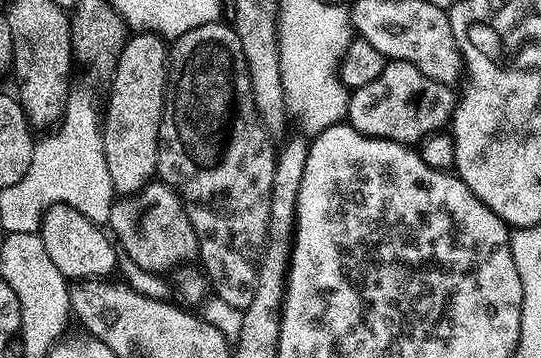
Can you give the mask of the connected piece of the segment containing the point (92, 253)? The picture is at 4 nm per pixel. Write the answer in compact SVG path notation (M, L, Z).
M65 203L50 205L45 215L41 218L39 235L43 246L47 246L47 254L51 257L51 262L55 262L55 266L59 266L61 273L70 281L105 278L110 275L109 271L114 271L117 268L119 252L111 239L110 233L102 225L91 222L91 218L87 218L71 205Z

